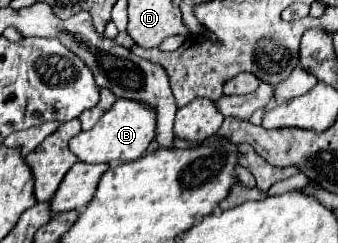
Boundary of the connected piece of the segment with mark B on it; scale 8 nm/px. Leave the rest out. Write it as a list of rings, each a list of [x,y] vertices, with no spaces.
[[[116,99],[114,105],[102,115],[102,119],[90,129],[70,139],[70,151],[84,163],[110,163],[110,161],[134,161],[142,157],[156,137],[156,111],[148,103],[132,99]]]

